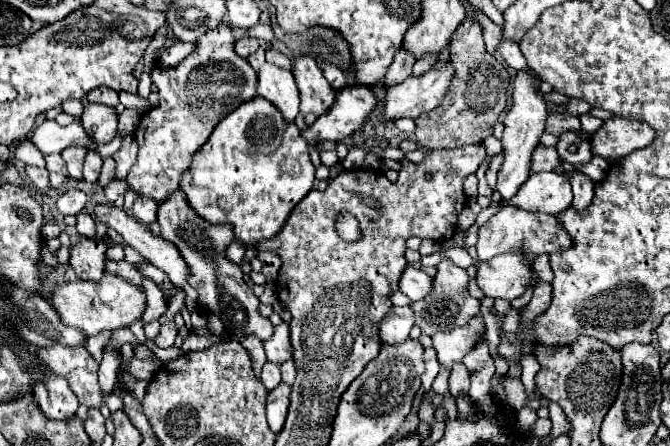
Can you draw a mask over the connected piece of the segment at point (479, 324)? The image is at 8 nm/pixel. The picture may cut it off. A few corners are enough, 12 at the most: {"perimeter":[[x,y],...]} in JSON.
{"perimeter":[[481,316],[432,336],[439,364],[463,362],[485,336]]}

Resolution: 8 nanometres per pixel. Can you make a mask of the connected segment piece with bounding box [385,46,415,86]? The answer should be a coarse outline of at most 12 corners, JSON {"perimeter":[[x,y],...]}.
{"perimeter":[[401,46],[385,74],[385,84],[411,76],[415,56]]}

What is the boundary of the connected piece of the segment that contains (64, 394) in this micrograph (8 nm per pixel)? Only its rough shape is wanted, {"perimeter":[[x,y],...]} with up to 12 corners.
{"perimeter":[[59,376],[33,396],[47,418],[73,420],[77,396]]}

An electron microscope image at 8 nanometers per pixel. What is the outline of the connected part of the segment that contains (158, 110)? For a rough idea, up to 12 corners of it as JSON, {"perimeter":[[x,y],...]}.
{"perimeter":[[221,22],[177,66],[135,130],[127,184],[163,202],[213,128],[257,96]]}

